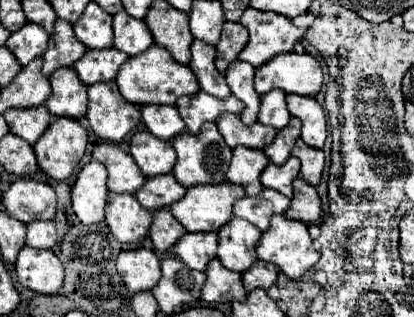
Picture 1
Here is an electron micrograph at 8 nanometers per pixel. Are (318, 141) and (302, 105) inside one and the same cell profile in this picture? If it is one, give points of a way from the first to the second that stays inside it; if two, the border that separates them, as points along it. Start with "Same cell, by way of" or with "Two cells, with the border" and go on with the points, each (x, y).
Same cell, by way of (321, 121)

